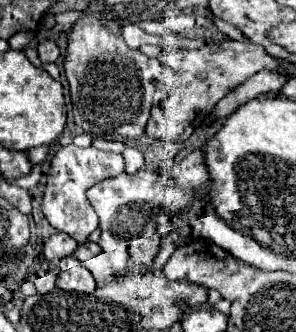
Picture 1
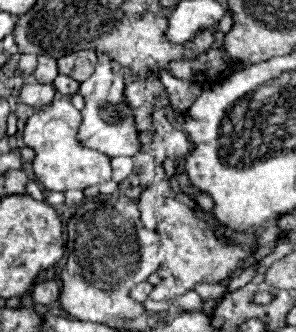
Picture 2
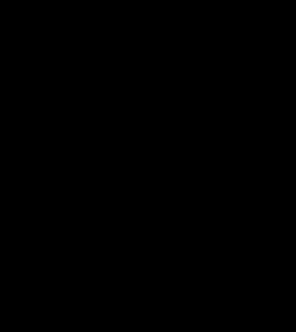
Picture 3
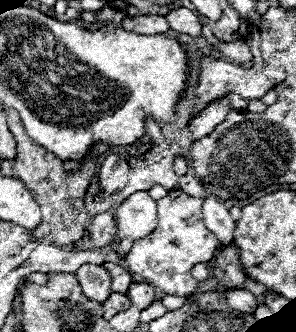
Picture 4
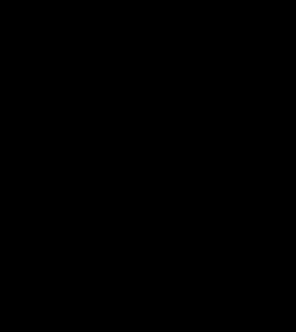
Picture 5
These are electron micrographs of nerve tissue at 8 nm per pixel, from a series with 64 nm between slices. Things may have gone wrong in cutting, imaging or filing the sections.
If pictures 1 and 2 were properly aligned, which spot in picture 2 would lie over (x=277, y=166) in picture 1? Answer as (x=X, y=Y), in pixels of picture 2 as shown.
(x=262, y=147)

